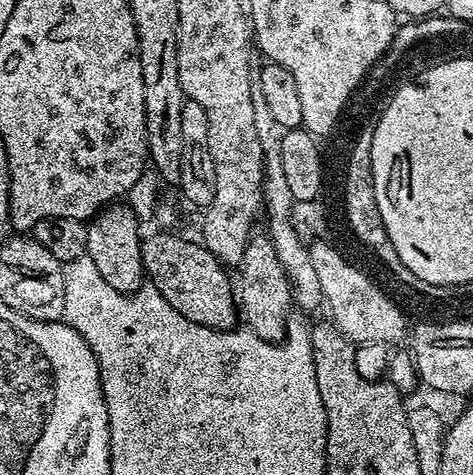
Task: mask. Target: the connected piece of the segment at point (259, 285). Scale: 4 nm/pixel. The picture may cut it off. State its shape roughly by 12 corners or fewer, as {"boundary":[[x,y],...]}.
{"boundary":[[267,234],[242,256],[238,299],[247,328],[283,342],[294,305]]}

